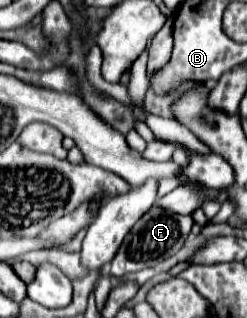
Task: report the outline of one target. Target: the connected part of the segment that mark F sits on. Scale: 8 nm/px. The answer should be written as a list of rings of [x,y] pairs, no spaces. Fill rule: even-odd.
[[[156,206],[150,208],[148,214],[138,220],[138,224],[134,226],[134,230],[130,230],[130,234],[126,236],[126,242],[122,242],[122,246],[118,250],[118,256],[112,262],[112,270],[110,272],[114,276],[124,276],[128,272],[138,272],[142,268],[156,266],[166,256],[176,254],[184,246],[190,230],[192,230],[192,226],[194,226],[192,216],[172,214],[172,212],[166,212],[166,210],[156,208]]]

